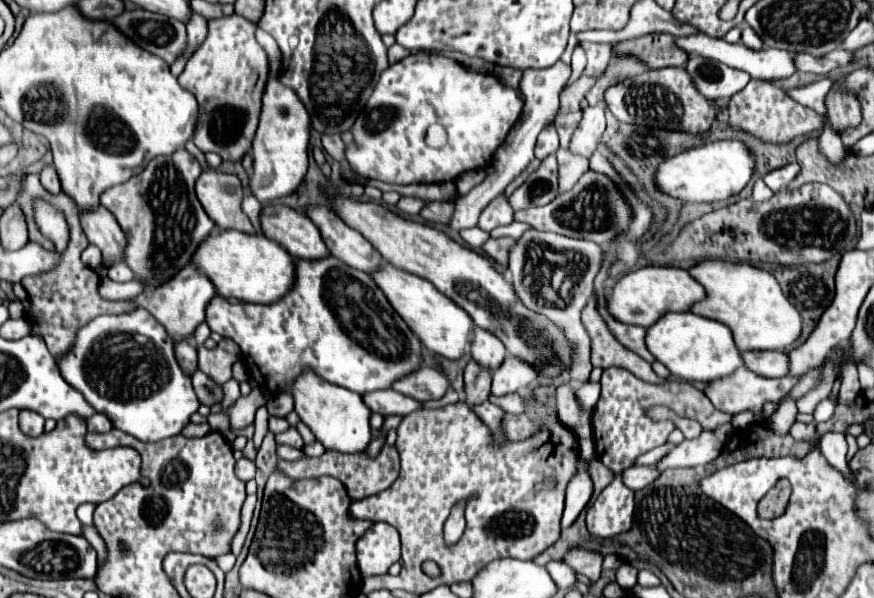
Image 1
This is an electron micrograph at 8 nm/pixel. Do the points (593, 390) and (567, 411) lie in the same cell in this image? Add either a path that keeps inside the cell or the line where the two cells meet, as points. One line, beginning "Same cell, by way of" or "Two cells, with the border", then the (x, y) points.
Two cells, with the border (574, 388), (578, 404), (582, 408), (584, 408), (585, 411), (592, 411)

